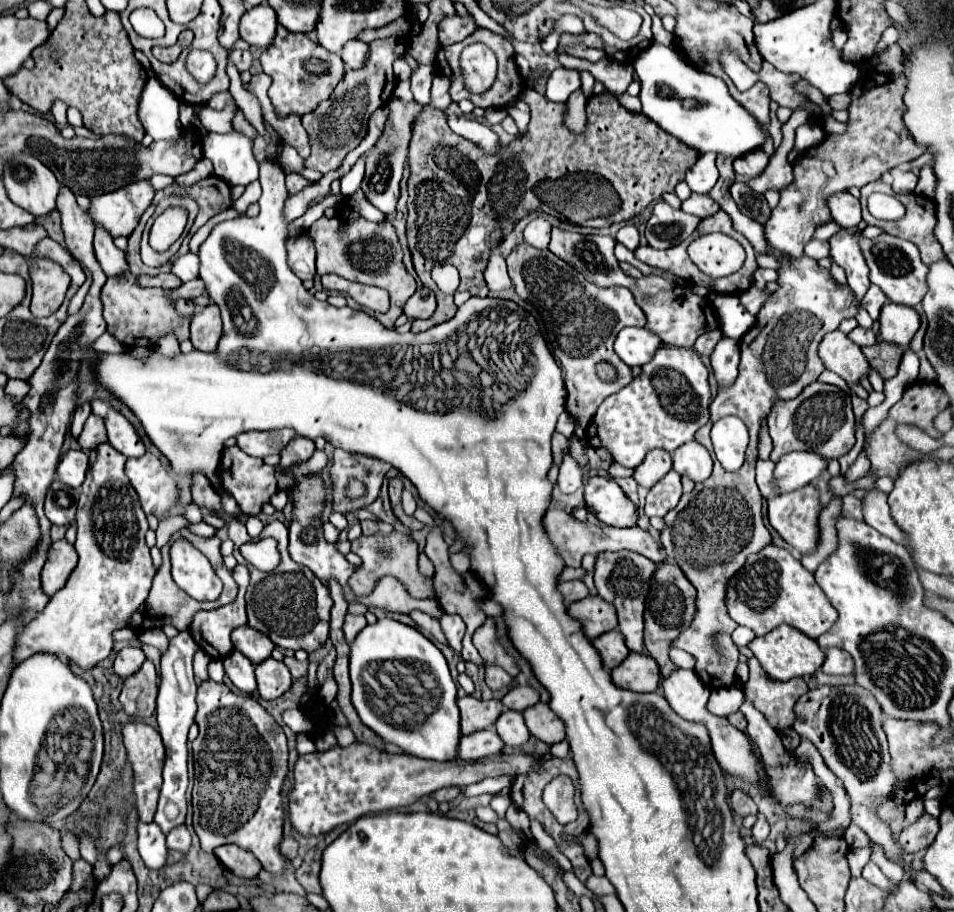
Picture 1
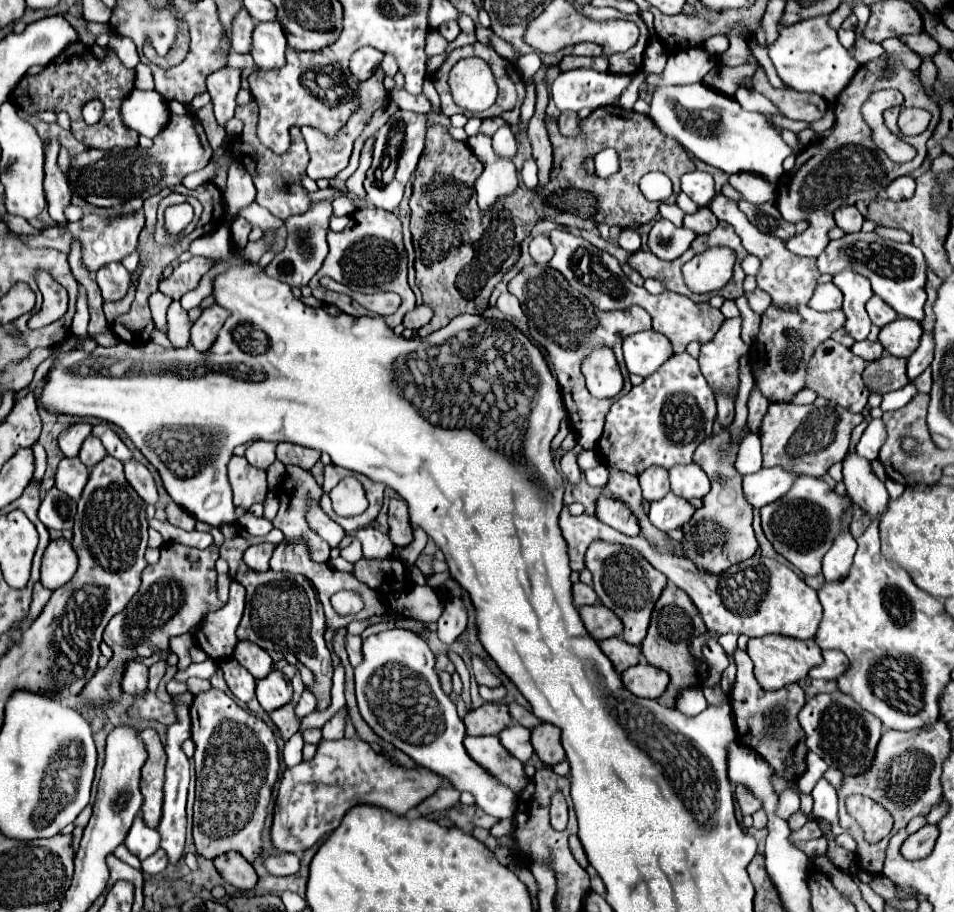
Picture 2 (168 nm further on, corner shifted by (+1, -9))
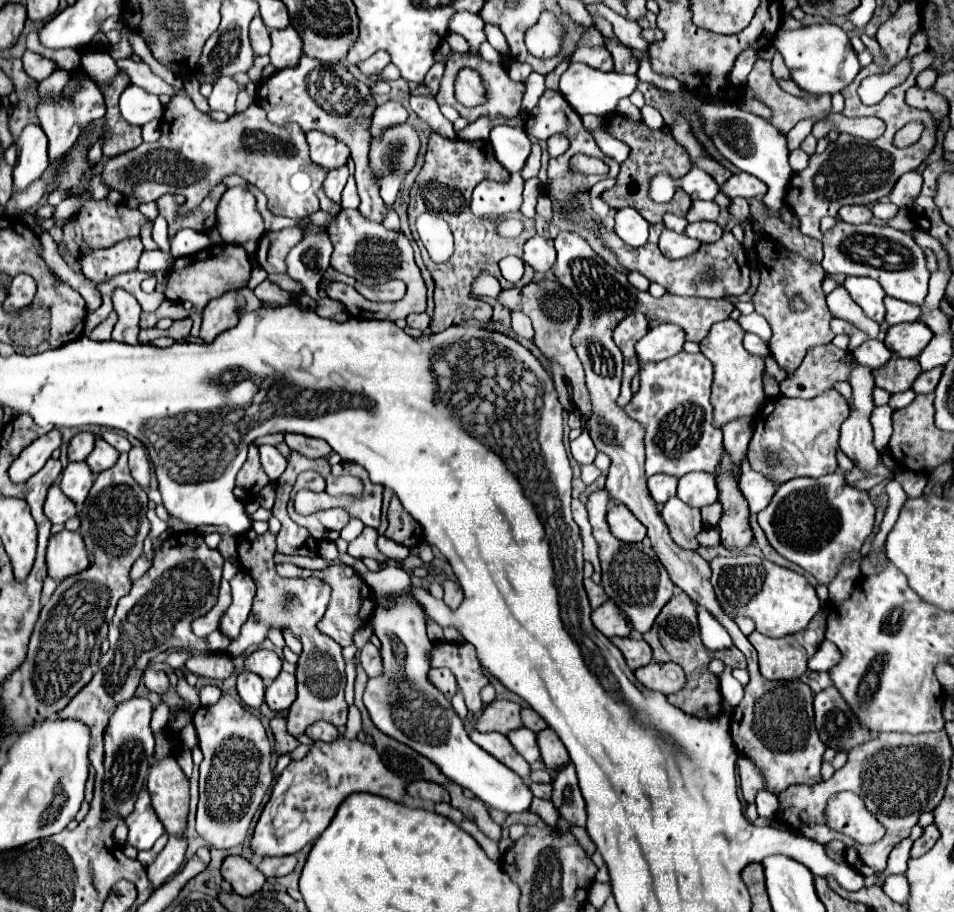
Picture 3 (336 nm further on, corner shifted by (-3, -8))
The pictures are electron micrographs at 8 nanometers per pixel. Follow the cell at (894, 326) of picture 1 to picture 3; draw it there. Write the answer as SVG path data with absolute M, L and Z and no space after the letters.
M916 320L890 326L884 344L898 358L918 358L930 340L932 340L932 330L924 322Z

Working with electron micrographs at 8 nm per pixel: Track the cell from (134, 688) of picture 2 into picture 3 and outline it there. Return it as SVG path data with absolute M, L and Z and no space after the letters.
M150 668L144 670L142 680L144 680L148 690L158 692L158 694L164 694L168 690L168 686L170 686L170 680L168 680L166 672L156 672L156 670L150 670Z

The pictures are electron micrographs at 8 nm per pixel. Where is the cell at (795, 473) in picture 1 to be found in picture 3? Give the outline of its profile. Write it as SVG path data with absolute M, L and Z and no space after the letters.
M747 460L742 463L742 474L740 474L740 490L750 506L752 514L758 514L760 510L764 510L776 490L776 486L762 476L760 472L754 472Z

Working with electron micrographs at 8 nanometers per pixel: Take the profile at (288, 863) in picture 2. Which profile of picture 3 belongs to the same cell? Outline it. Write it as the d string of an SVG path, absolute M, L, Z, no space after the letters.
M280 856L280 858L264 858L258 864L258 870L264 876L286 876L294 870L296 856Z

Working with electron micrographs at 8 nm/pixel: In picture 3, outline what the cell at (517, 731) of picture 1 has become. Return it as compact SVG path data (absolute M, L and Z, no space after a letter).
M518 728L518 730L512 730L508 734L508 740L512 742L512 746L516 748L516 752L528 762L536 762L540 760L540 750L538 750L538 744L536 744L536 734L528 728Z

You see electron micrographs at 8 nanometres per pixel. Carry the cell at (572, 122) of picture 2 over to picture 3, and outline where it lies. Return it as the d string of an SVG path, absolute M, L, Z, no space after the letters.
M554 134L550 140L548 140L548 154L550 154L550 158L556 158L556 156L560 156L560 154L564 154L568 150L568 140L566 140L566 136L564 134Z

